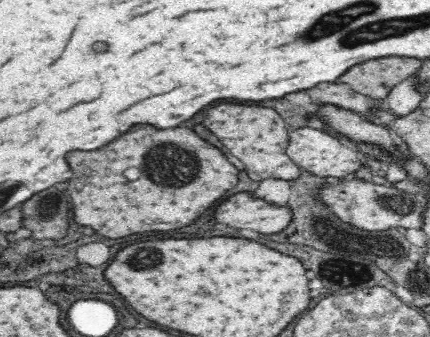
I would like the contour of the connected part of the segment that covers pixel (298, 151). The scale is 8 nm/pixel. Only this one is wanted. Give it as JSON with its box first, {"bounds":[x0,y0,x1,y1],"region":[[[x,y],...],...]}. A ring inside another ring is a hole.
{"bounds":[287,127,362,177],"region":[[[301,127],[289,133],[289,147],[287,155],[303,169],[313,175],[326,177],[344,177],[348,173],[354,173],[362,166],[359,160],[359,150],[351,140],[339,139],[327,132],[311,127]]]}

